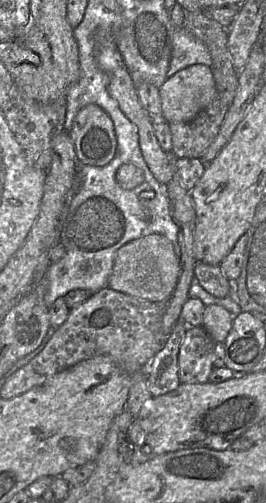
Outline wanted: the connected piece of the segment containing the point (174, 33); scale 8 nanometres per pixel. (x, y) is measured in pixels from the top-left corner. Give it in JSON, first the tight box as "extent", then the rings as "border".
{"extent":[166,24,212,77],"border":[[[183,24],[183,28],[168,30],[168,42],[171,45],[171,59],[166,76],[170,77],[176,72],[194,64],[211,66],[212,59],[207,46]]]}

